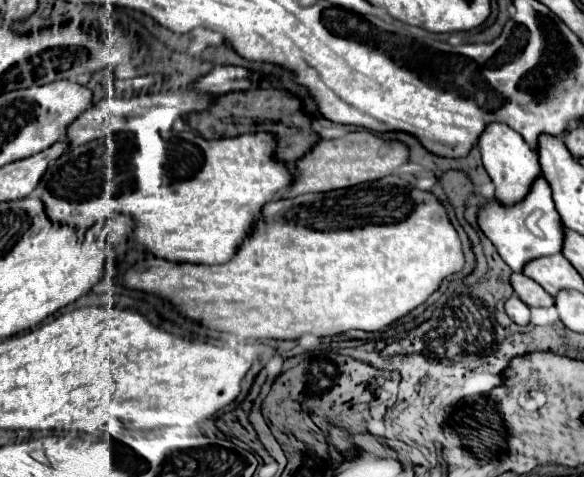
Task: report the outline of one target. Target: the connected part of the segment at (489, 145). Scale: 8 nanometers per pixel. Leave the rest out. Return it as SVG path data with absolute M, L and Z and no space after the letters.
M496 122L488 124L484 134L480 136L478 150L482 154L484 168L496 186L496 200L500 200L502 204L516 204L518 200L522 200L528 194L532 182L538 176L542 176L538 154L530 150L530 146L524 142L524 138L518 132L514 132L504 124L496 124Z

